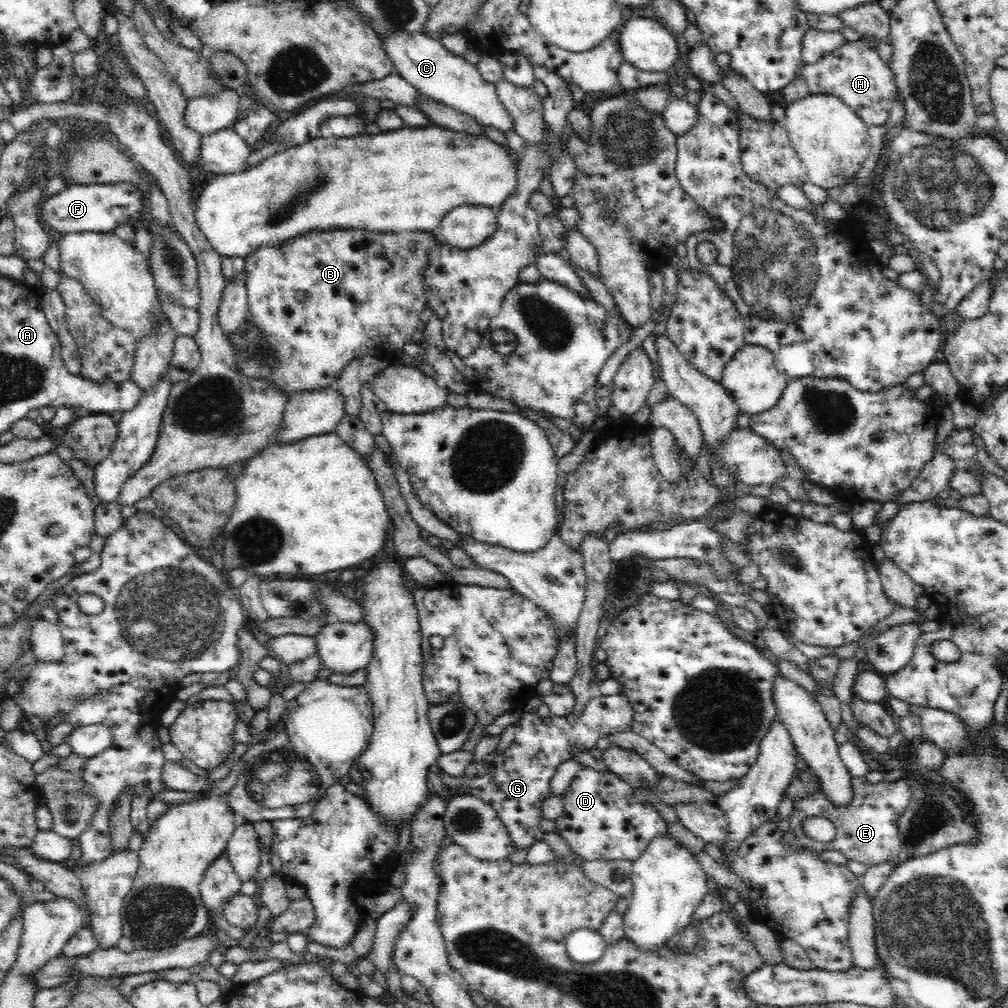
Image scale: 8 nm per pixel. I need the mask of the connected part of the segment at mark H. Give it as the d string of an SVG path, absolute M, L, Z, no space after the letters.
M874 39L847 41L814 64L806 64L801 60L794 78L804 79L810 96L828 95L840 98L868 128L882 126L889 118L897 94L895 77L888 64L880 58L876 46Z

